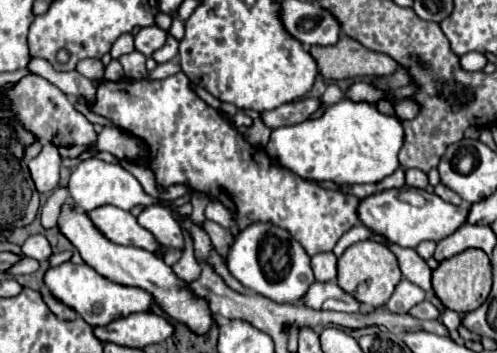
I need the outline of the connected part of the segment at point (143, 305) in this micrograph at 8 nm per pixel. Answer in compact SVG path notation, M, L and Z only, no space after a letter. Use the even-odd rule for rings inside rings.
M64 262L56 268L50 268L44 276L44 282L48 290L66 306L74 308L90 326L106 326L110 322L134 312L146 312L150 304L154 302L152 294L142 290L142 288L132 288L132 286L122 286L116 284L104 276L100 276L94 268L86 264L72 264Z

